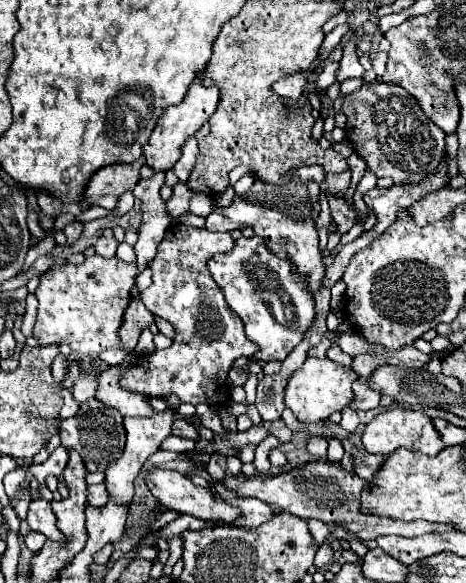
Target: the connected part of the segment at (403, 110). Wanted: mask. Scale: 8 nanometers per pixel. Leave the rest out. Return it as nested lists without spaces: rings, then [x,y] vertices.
[[[379,80],[370,83],[364,82],[361,87],[361,89],[345,97],[342,111],[348,117],[348,121],[346,121],[348,141],[352,143],[352,149],[366,161],[368,169],[372,173],[376,173],[376,177],[390,177],[398,185],[420,183],[422,177],[434,173],[438,163],[444,157],[446,133],[422,113],[418,101],[408,91],[404,91],[402,87]]]

